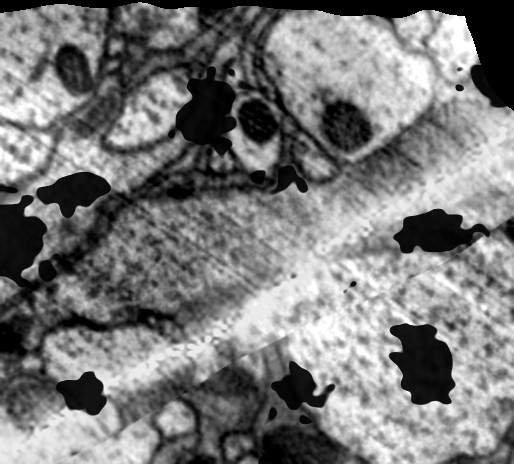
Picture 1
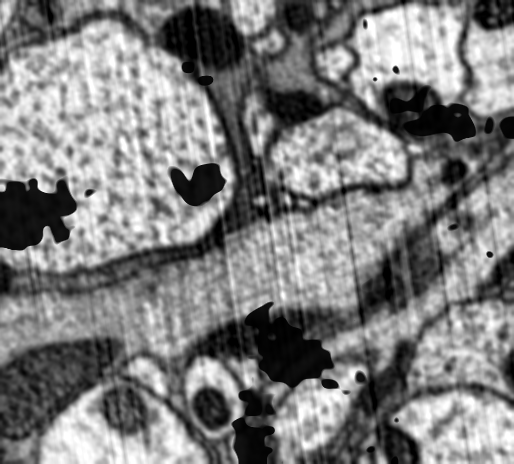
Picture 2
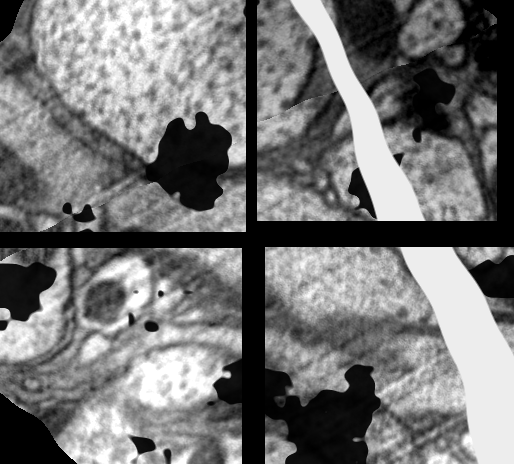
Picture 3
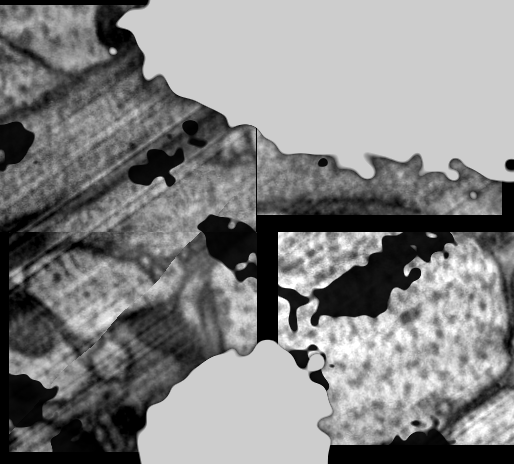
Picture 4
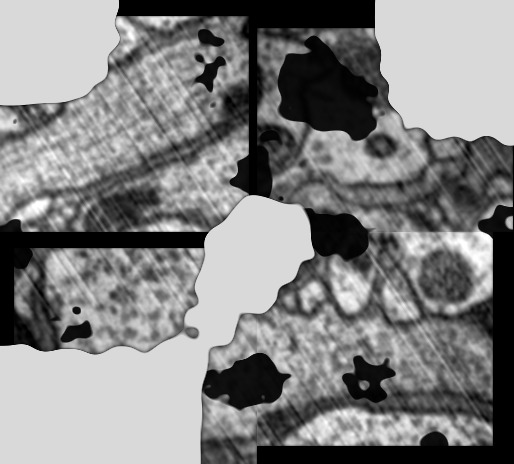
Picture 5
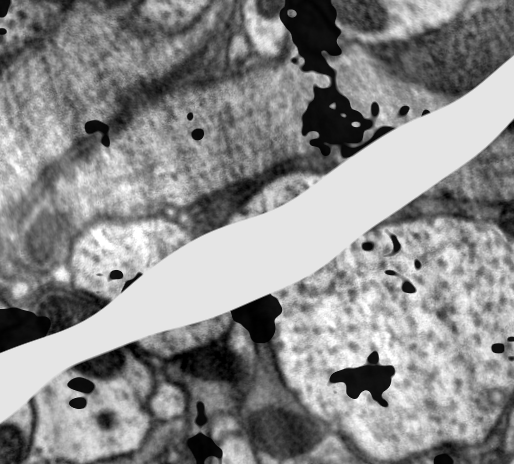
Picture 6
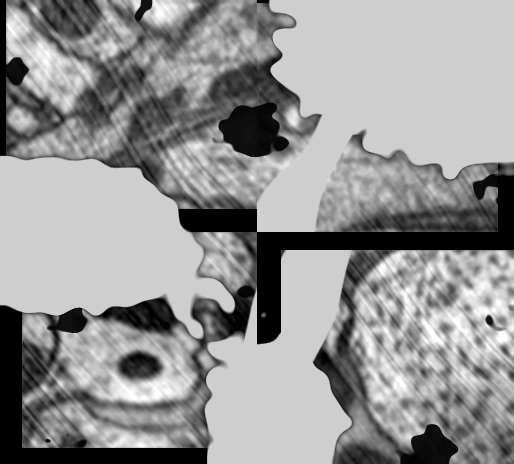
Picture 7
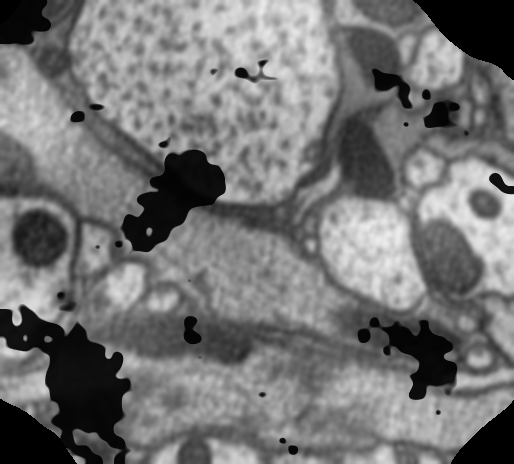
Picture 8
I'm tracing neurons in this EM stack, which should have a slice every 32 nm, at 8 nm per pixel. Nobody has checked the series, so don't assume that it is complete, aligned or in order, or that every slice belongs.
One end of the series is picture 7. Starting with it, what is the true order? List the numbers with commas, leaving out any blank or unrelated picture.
7, 8, 5, 4, 6, 1, 3, 2

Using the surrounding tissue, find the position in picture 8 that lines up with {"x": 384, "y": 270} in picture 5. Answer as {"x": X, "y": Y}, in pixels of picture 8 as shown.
{"x": 85, "y": 280}

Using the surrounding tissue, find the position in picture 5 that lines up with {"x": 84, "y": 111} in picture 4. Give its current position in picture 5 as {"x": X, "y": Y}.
{"x": 177, "y": 66}

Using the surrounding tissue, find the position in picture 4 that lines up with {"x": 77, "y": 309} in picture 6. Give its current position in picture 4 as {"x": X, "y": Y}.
{"x": 28, "y": 317}

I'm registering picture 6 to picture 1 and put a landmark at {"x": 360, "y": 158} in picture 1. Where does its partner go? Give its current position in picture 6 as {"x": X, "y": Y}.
{"x": 374, "y": 40}

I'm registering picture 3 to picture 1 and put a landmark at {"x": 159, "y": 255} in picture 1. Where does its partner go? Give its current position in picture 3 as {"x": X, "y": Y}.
{"x": 309, "y": 262}

